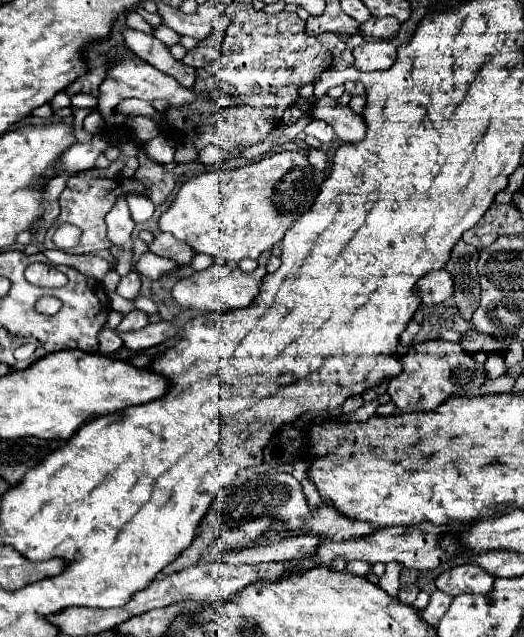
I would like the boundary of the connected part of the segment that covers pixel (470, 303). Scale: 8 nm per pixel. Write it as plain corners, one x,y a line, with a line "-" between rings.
460,240
452,248
452,256
444,270
452,272
454,276
454,302
458,304
458,310
462,310
462,316
466,320
472,318
474,310
480,302
480,284
478,284
478,248
466,244

